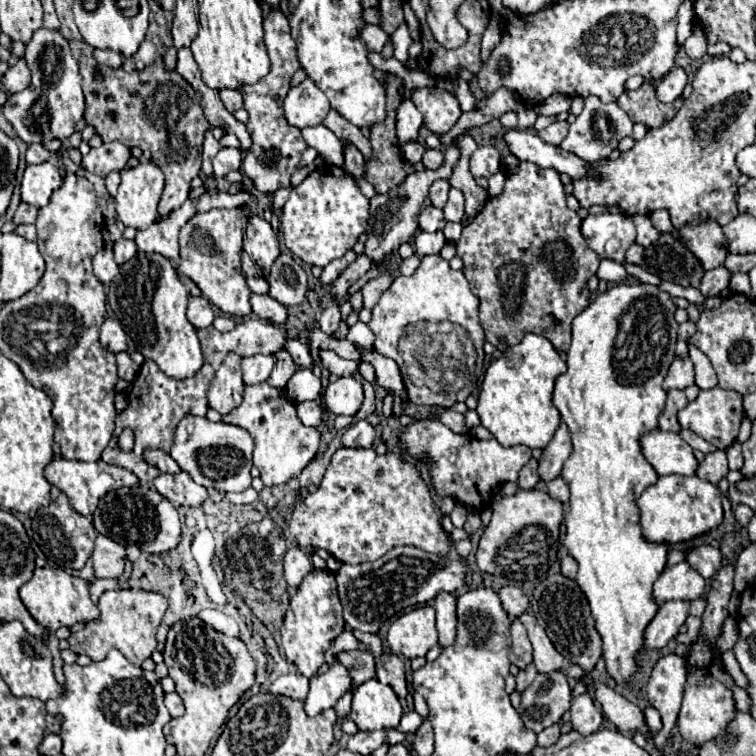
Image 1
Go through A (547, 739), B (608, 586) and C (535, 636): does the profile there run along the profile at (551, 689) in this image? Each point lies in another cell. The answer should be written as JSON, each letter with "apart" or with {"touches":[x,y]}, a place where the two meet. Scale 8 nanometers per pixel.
{"A":{"touches":[548,727]},"B":"apart","C":{"touches":[554,671]}}

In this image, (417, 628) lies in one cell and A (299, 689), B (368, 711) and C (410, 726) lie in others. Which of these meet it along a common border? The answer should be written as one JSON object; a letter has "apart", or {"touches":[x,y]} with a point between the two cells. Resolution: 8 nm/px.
{"A":"apart","B":"apart","C":"apart"}

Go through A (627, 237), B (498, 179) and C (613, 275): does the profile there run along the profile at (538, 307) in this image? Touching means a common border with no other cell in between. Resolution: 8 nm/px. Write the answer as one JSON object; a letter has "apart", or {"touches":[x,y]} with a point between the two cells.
{"A":{"touches":[585,242]},"B":{"touches":[503,188]},"C":{"touches":[598,266]}}

